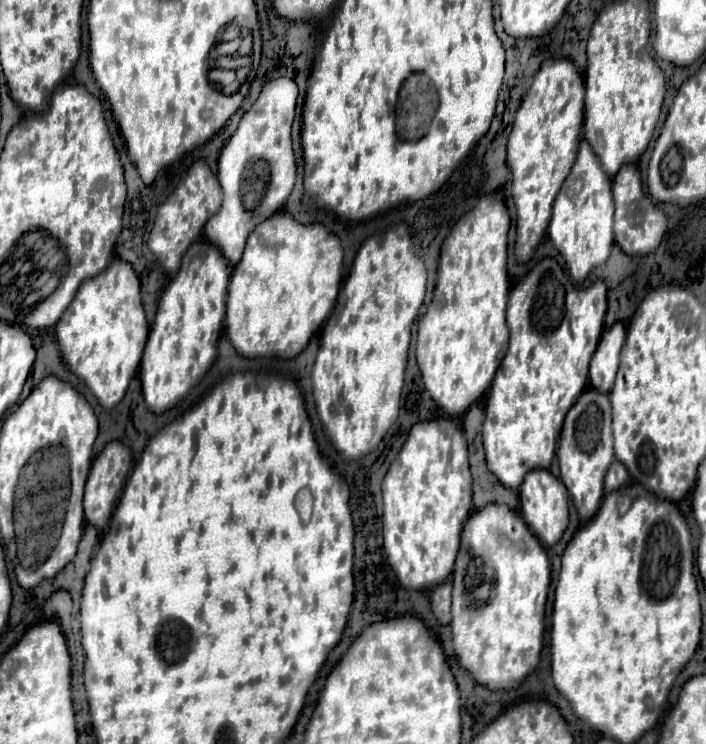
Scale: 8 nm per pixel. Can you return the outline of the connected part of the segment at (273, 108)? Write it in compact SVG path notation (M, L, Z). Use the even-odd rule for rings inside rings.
M278 77L278 79L272 79L270 83L266 83L260 97L258 97L258 101L242 117L242 121L238 125L238 131L230 137L230 141L226 143L226 147L220 153L218 181L220 181L224 199L222 199L220 213L216 213L206 223L204 235L212 245L216 245L224 253L224 257L226 257L226 261L230 265L236 265L240 261L246 239L252 233L252 229L260 221L268 219L272 213L278 213L284 207L288 195L292 193L294 179L296 179L296 163L294 163L294 151L292 151L290 133L292 133L292 121L294 121L294 111L296 111L296 97L298 97L298 85L288 77Z

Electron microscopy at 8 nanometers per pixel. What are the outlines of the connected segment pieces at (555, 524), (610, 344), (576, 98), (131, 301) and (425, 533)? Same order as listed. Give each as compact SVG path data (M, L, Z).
M534 469L526 475L520 487L520 515L526 525L540 537L544 547L554 547L568 527L568 493L566 487L544 469Z
M614 323L610 331L604 331L600 345L590 361L590 387L592 389L600 389L600 393L610 393L616 381L624 337L626 337L626 329L622 323Z
M548 59L542 63L540 71L534 75L532 87L528 95L522 99L522 105L516 113L510 137L508 137L508 169L512 173L512 199L516 205L516 261L526 263L534 249L544 239L544 233L548 229L548 221L552 215L552 203L570 173L576 153L580 147L582 137L582 123L584 123L584 75L572 65L568 59Z
M114 259L98 277L80 285L72 305L56 325L56 339L70 371L86 383L106 411L112 411L124 397L140 365L148 331L138 275L130 263Z
M446 417L416 423L384 477L382 497L384 553L400 587L428 591L448 581L460 533L472 513L472 477L462 429Z

